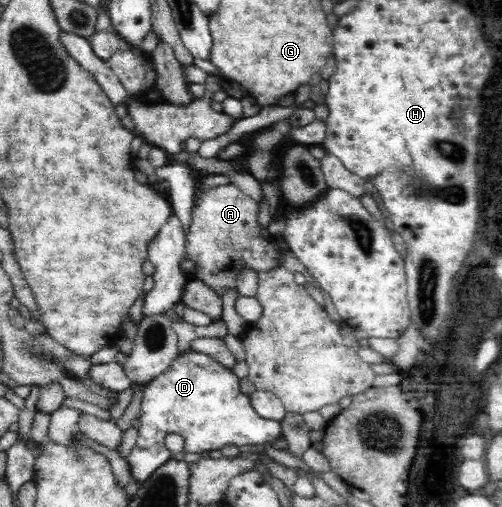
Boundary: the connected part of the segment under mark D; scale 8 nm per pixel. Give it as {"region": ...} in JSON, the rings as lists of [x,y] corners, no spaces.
{"region":[[[190,348],[184,353],[179,353],[165,372],[144,384],[141,416],[138,418],[141,427],[138,429],[135,447],[127,457],[132,477],[139,482],[139,486],[147,482],[151,475],[172,459],[172,453],[167,450],[164,442],[168,434],[181,436],[185,441],[184,451],[189,454],[220,450],[230,444],[237,447],[273,444],[277,439],[282,438],[280,422],[265,420],[257,415],[257,411],[249,402],[249,395],[241,394],[239,379],[230,368],[219,364],[214,357]]]}

